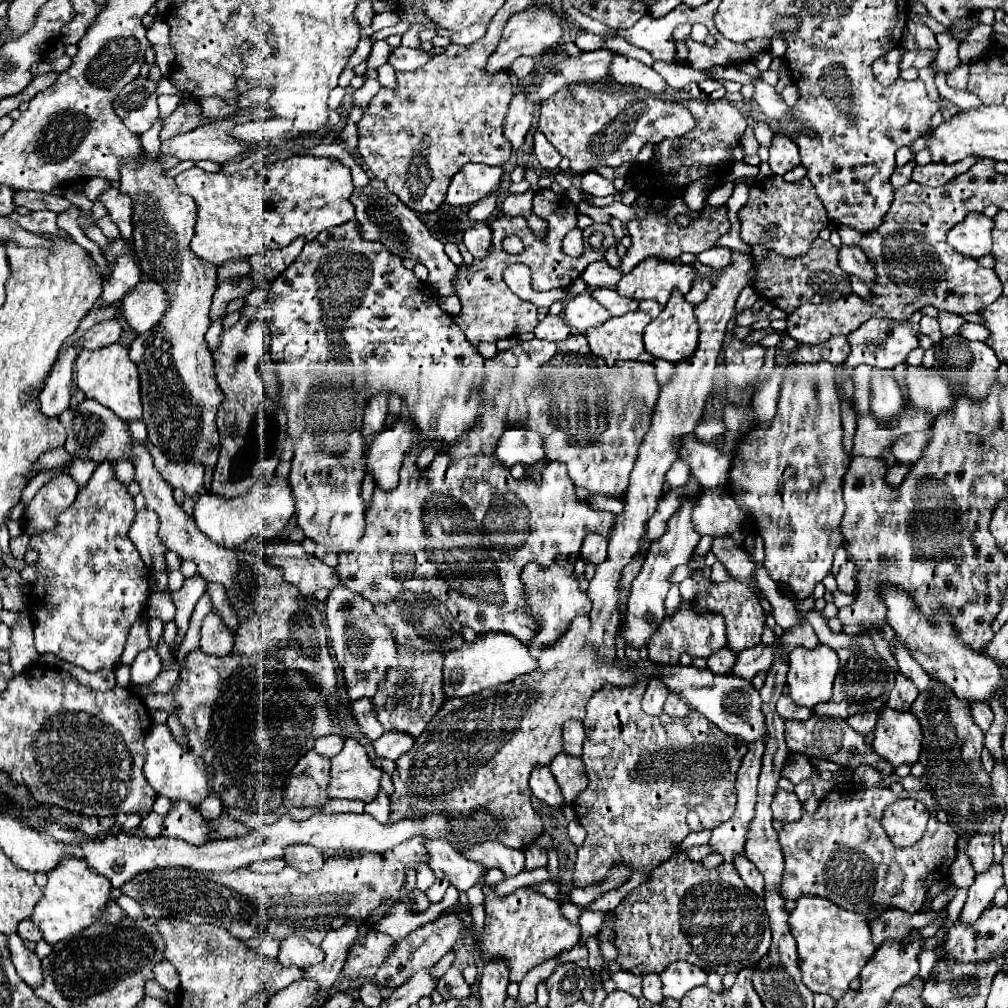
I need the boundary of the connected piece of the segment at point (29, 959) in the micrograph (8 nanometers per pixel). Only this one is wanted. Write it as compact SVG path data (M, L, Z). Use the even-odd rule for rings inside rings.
M17 933L9 935L7 939L9 939L9 951L11 951L13 965L17 969L17 975L29 987L33 987L33 989L41 987L43 985L43 973L41 973L41 961L39 961L39 957L23 947L23 939Z

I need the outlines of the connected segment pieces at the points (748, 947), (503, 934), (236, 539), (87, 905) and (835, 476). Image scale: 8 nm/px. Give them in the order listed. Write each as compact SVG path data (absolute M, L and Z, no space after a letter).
M683 851L657 867L647 883L641 883L633 889L617 909L609 913L615 917L613 925L613 943L617 949L615 963L621 971L633 975L661 973L671 963L683 959L707 973L737 973L743 967L755 967L771 947L771 927L767 911L763 911L763 899L753 891L747 891L745 883L739 879L733 863L723 863L715 869L705 869L703 863L691 861Z
M483 887L485 893L485 929L479 941L481 961L505 961L509 967L509 979L519 983L533 967L547 959L559 957L563 951L571 951L581 939L581 927L569 923L561 915L561 907L555 899L547 899L531 889L517 889L509 897L497 897L491 887Z
M273 477L255 485L247 495L237 499L221 499L211 493L201 495L195 505L195 525L203 535L221 547L239 547L249 537L261 537L265 541L279 539L295 515L295 501L291 495L291 485L287 479Z
M67 859L57 869L51 871L43 899L35 905L31 921L41 929L43 939L49 945L55 945L65 937L97 923L101 909L107 907L109 899L111 899L111 883L105 877L91 873L91 869L81 859Z
M831 363L793 365L785 371L773 423L757 425L747 431L733 457L729 487L739 509L753 517L753 523L765 541L765 569L773 581L785 583L797 599L813 595L815 585L821 583L831 571L835 549L843 545L843 535L839 531L839 523L845 513L843 475L847 473L851 457L845 453L841 437L843 429L835 367Z

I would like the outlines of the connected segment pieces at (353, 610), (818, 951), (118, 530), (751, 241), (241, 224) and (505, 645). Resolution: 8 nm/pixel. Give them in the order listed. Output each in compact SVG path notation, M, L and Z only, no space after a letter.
M335 587L327 597L327 627L329 627L329 641L335 651L337 663L341 665L343 677L345 677L345 689L349 699L361 699L361 697L373 697L377 693L377 685L385 679L385 673L389 667L399 667L399 653L395 647L395 641L391 637L391 631L381 623L381 619L375 615L373 605L363 599L361 595L355 595L347 587Z
M803 895L797 901L797 907L789 913L789 931L797 941L799 969L803 973L803 983L813 993L827 993L833 999L841 999L849 989L849 983L859 975L863 963L875 953L871 943L871 929L865 915L845 911L815 895Z
M101 463L89 483L79 489L77 499L63 515L59 515L55 531L31 537L29 547L37 551L37 579L27 595L27 611L35 625L35 649L39 655L53 653L63 661L71 661L85 671L113 669L123 653L129 629L143 615L149 599L151 571L145 567L139 551L127 537L135 519L133 497L125 485L113 475L111 463Z
M779 175L757 179L749 189L749 203L741 209L741 239L747 245L763 245L783 257L805 255L819 231L829 223L827 211L819 201L815 187L807 181L787 183Z
M295 155L275 163L259 163L233 175L227 175L223 171L207 173L199 167L191 167L179 173L175 177L175 183L181 193L191 195L197 203L197 223L191 251L199 259L205 259L215 267L221 267L229 259L249 259L251 255L283 249L297 237L303 237L307 239L307 243L311 243L321 231L339 227L355 217L355 207L349 201L349 195L353 191L351 171L341 161L331 157Z
M481 633L473 643L463 643L459 649L447 653L443 669L443 689L447 697L467 697L483 689L495 689L499 683L509 683L537 667L529 647L507 633Z

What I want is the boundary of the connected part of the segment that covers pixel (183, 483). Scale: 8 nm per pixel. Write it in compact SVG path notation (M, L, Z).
M147 443L147 451L151 453L155 461L155 469L161 473L161 477L171 485L185 491L185 495L195 495L203 487L203 467L193 463L173 463L169 461L155 445Z

